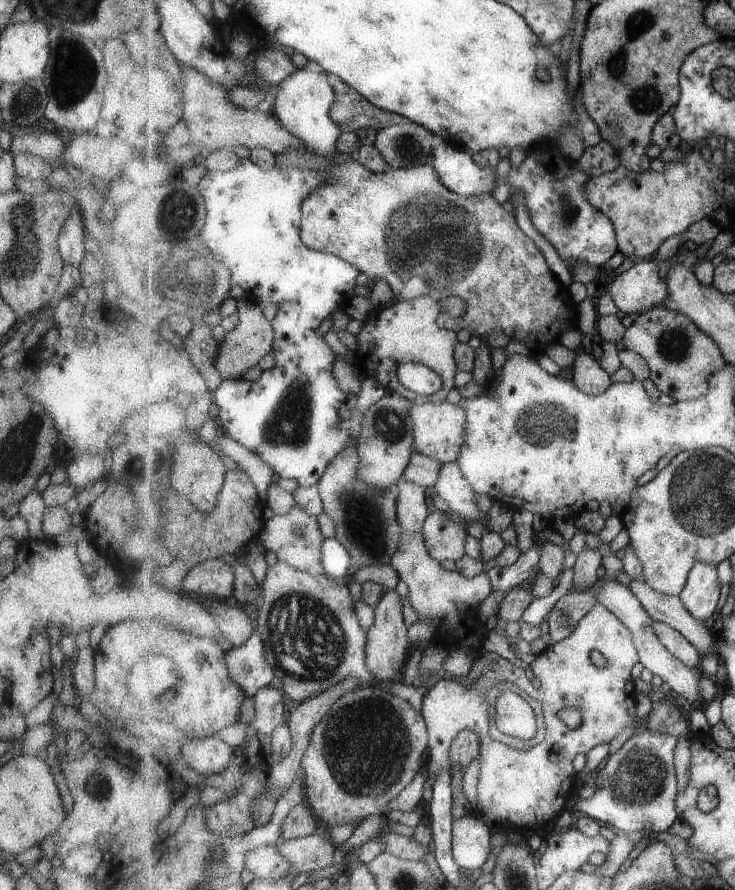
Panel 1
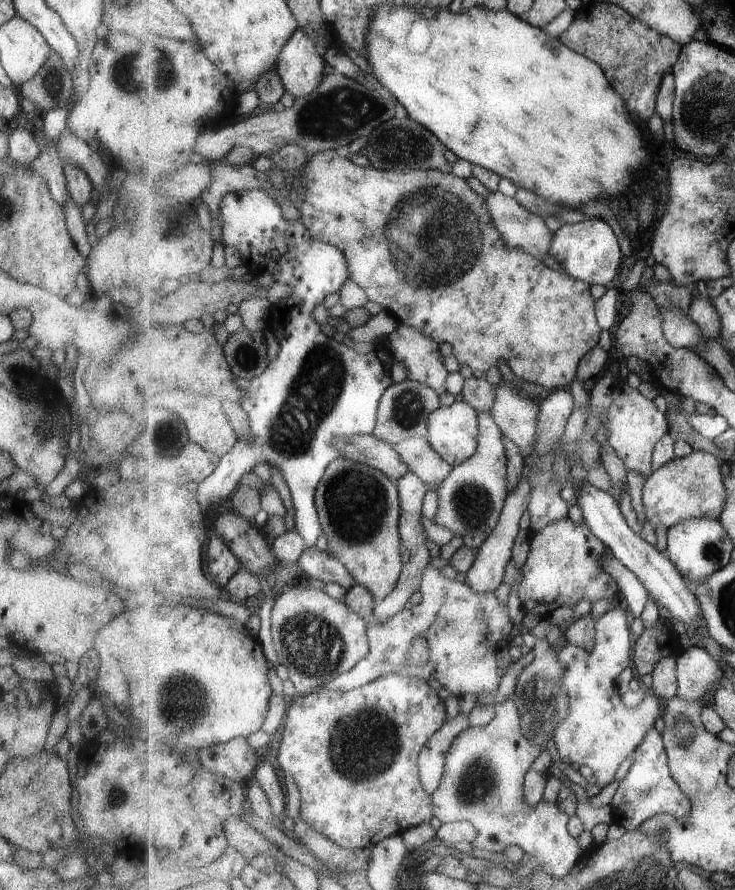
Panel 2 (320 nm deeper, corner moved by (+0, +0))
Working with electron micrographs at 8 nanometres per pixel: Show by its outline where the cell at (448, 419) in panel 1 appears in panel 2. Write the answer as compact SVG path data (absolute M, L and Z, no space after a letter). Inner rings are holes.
M464 400L448 407L440 407L430 415L427 438L433 448L456 467L468 461L477 452L480 438L480 414Z

